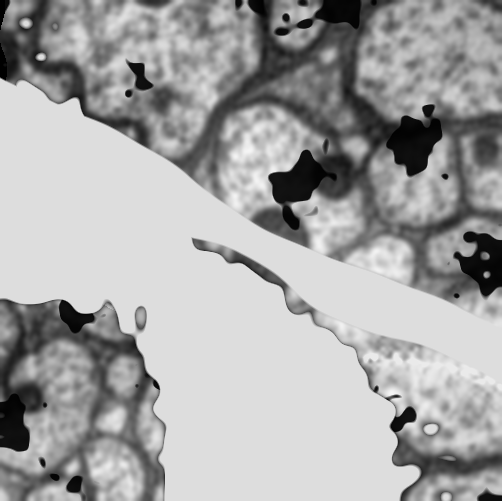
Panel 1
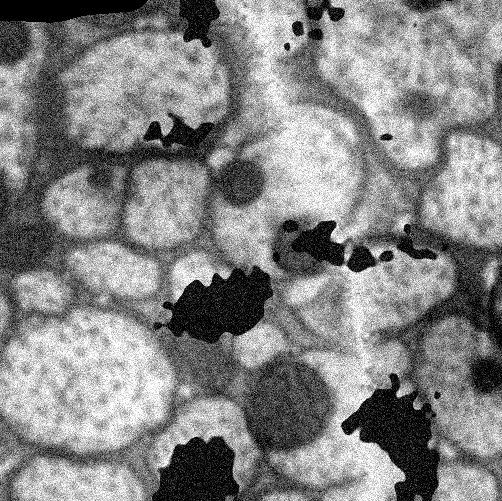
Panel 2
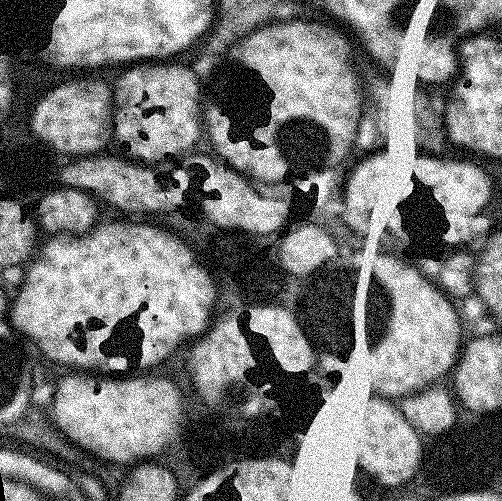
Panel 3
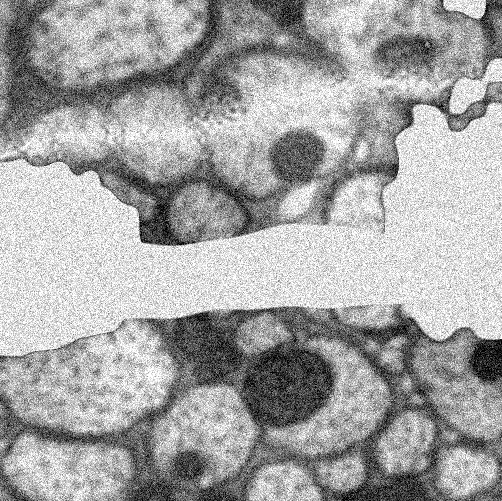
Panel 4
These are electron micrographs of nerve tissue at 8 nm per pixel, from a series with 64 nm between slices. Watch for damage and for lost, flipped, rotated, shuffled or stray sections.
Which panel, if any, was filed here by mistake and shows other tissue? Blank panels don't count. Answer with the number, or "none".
none

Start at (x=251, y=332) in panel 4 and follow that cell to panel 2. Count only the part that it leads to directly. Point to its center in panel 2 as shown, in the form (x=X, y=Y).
(x=260, y=343)

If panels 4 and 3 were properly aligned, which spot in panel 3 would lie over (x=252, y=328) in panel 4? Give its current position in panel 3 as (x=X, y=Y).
(x=295, y=243)

